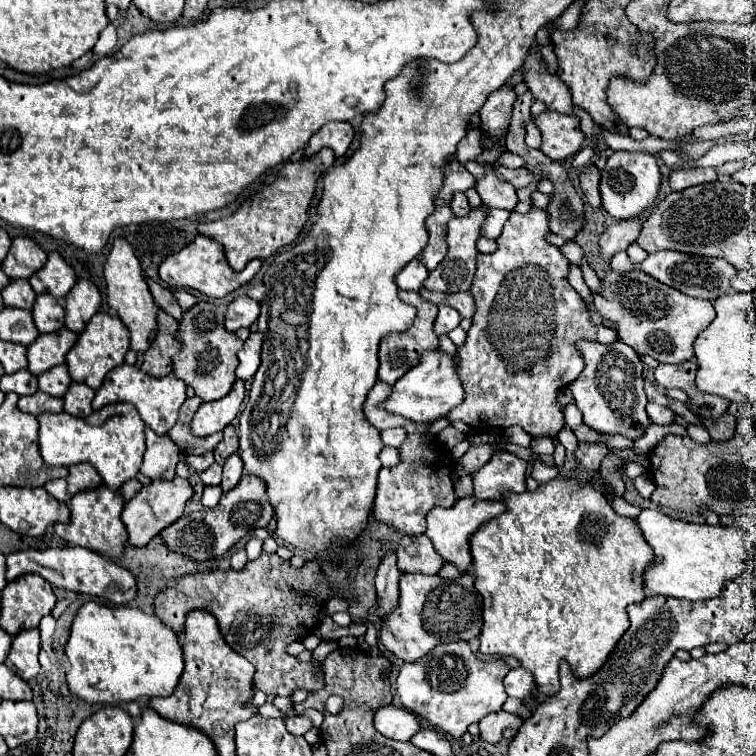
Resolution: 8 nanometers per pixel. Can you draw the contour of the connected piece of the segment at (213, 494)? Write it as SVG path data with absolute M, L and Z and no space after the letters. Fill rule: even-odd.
M207 486L207 488L205 488L205 494L203 494L203 506L207 506L207 508L217 506L221 494L223 494L221 486Z

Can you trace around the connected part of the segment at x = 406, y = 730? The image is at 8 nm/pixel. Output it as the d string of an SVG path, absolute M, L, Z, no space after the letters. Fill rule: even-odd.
M385 706L375 712L375 730L385 738L407 742L415 732L419 732L421 722L415 714L399 706Z

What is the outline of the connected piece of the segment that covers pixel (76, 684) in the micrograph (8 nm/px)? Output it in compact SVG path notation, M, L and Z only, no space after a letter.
M83 604L75 614L65 654L69 658L67 682L71 692L91 704L169 696L183 672L183 654L177 634L155 614L145 614L131 606Z

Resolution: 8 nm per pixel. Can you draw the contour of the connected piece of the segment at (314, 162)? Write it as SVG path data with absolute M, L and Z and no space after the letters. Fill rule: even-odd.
M321 148L315 156L303 158L301 162L287 162L277 176L271 176L261 194L253 196L253 200L239 206L239 210L227 218L199 224L199 234L217 240L227 254L227 260L233 270L243 270L245 264L253 258L267 258L275 254L281 246L291 244L301 228L307 222L307 210L315 192L317 180L325 174L327 168L333 166L331 148Z

